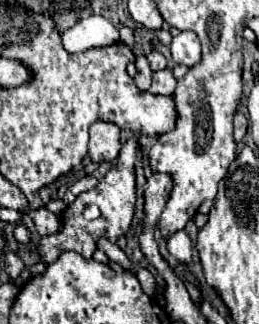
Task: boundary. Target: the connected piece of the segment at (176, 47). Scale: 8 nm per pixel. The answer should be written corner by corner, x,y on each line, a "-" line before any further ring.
182,31
180,35
176,35
170,43
170,51
172,51
172,59
180,65
192,67
200,61
200,41
198,35
192,31

